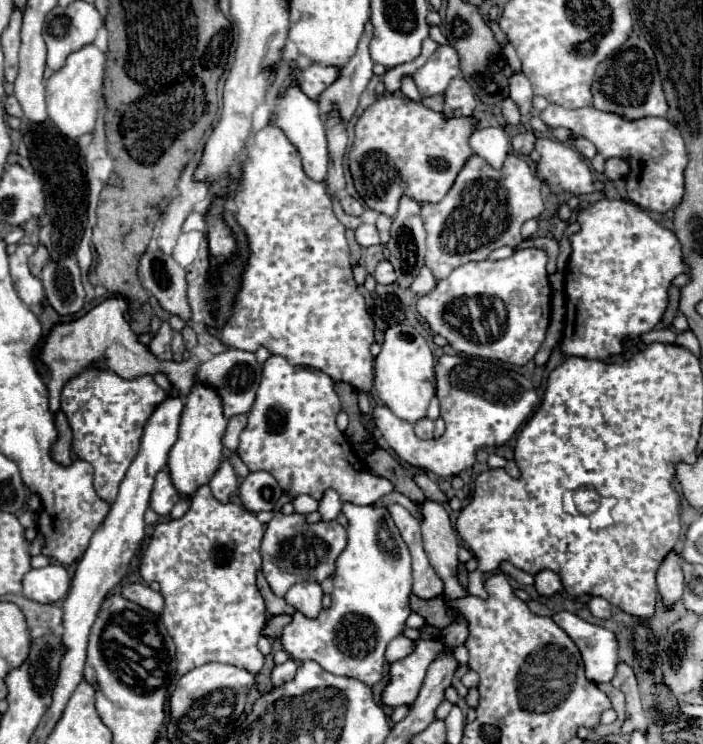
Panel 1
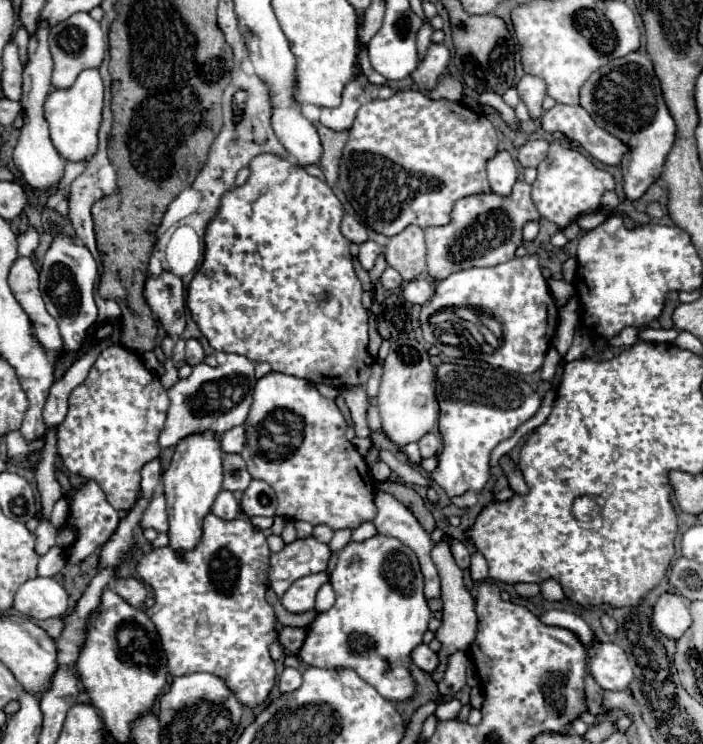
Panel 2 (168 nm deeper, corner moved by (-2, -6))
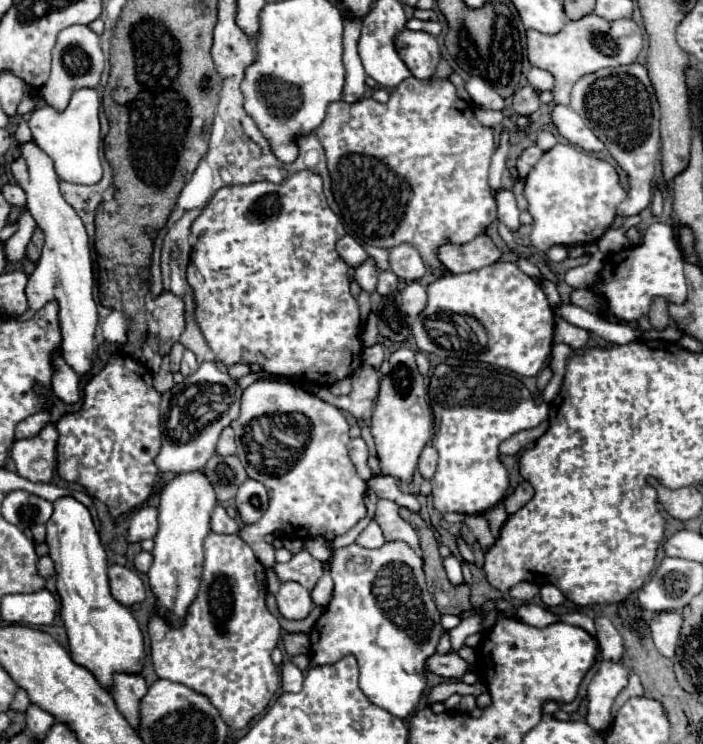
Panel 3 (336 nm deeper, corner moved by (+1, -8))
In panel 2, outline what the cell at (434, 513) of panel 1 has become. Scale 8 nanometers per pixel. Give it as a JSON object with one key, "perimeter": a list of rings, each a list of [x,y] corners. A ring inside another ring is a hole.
{"perimeter":[[[441,541],[439,545],[433,547],[431,551],[431,559],[439,571],[439,577],[441,577],[441,599],[443,599],[443,625],[441,629],[437,631],[437,639],[441,641],[441,651],[439,651],[439,667],[431,673],[435,681],[441,681],[443,679],[443,673],[445,673],[445,667],[447,667],[447,657],[455,651],[467,651],[469,645],[475,641],[475,633],[477,633],[477,613],[475,613],[475,601],[473,597],[469,595],[469,591],[463,587],[463,571],[457,567],[451,551],[449,551],[449,545],[447,541]]]}

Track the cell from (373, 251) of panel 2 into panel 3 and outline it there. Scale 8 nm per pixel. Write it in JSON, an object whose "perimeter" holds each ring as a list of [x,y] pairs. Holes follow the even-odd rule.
{"perimeter":[[[368,257],[362,265],[356,267],[356,273],[354,273],[354,279],[358,281],[358,285],[368,291],[368,293],[374,293],[376,291],[376,279],[378,277],[378,269],[376,269],[376,261],[372,257]]]}

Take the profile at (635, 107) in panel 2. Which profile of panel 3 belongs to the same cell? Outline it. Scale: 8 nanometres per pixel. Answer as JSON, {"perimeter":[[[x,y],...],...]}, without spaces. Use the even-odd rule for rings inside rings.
{"perimeter":[[[630,63],[590,73],[576,83],[576,91],[572,87],[570,105],[594,131],[594,135],[608,145],[612,157],[628,175],[628,197],[618,205],[618,215],[628,217],[640,213],[650,205],[654,163],[658,161],[662,147],[658,129],[660,111],[646,67],[640,63]]]}

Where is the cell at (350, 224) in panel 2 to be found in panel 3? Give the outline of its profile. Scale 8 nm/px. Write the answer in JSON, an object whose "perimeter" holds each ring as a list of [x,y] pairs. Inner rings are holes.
{"perimeter":[[[344,235],[344,237],[336,243],[336,249],[338,249],[338,253],[342,255],[342,259],[344,259],[350,267],[358,267],[358,265],[368,257],[368,253],[364,251],[364,247],[362,247],[352,235]]]}

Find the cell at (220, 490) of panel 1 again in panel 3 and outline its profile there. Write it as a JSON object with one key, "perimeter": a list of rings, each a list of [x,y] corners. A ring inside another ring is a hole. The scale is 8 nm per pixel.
{"perimeter":[[[220,503],[216,505],[216,509],[214,509],[214,513],[212,513],[210,527],[212,527],[212,531],[216,531],[216,533],[238,533],[238,531],[240,531],[240,529],[238,529],[238,523],[228,517],[226,509],[224,509]]]}

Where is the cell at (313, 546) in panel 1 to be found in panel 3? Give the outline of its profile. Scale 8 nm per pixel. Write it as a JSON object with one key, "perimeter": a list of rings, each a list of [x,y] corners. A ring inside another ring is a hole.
{"perimeter":[[[308,549],[298,551],[288,563],[276,563],[272,569],[278,575],[280,583],[296,581],[296,583],[304,585],[306,589],[312,589],[316,585],[316,581],[324,575],[322,563],[318,559],[314,559],[308,553]]]}

